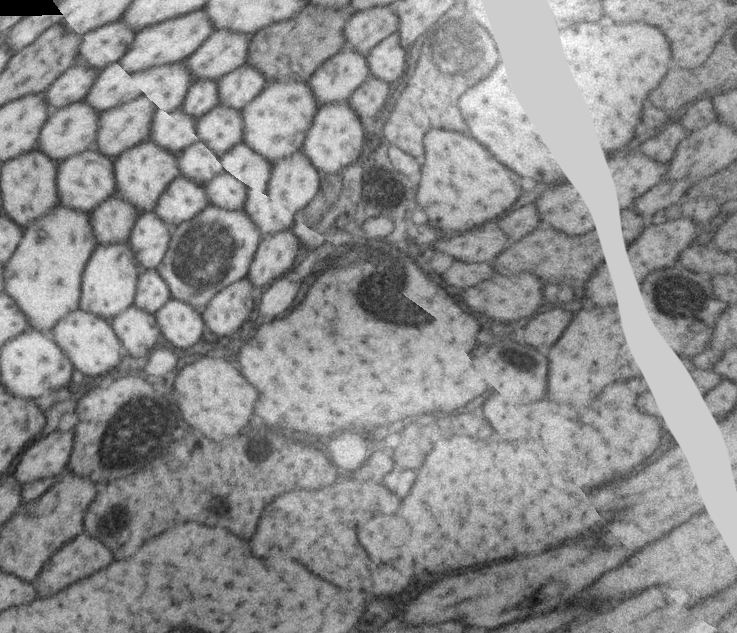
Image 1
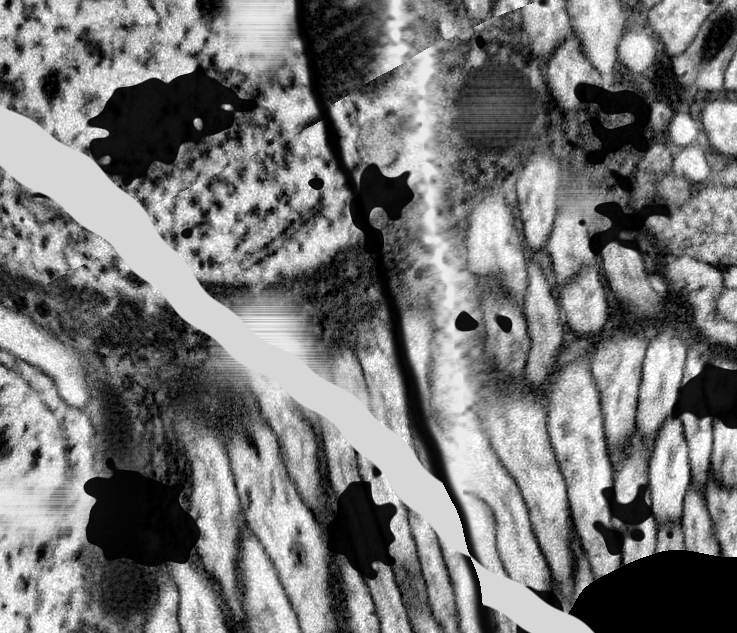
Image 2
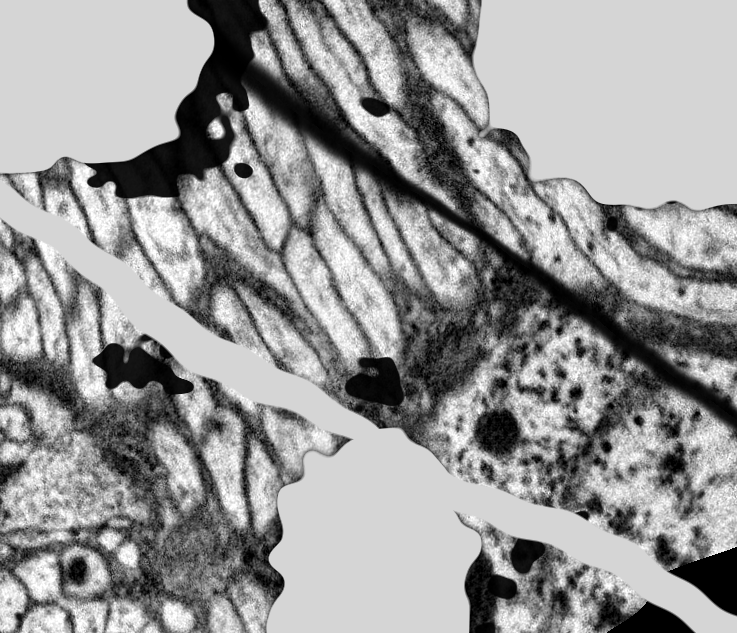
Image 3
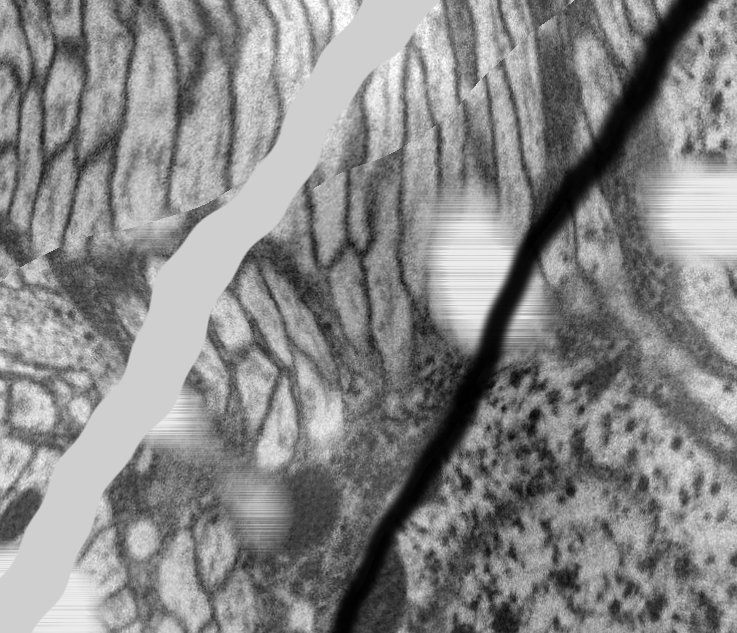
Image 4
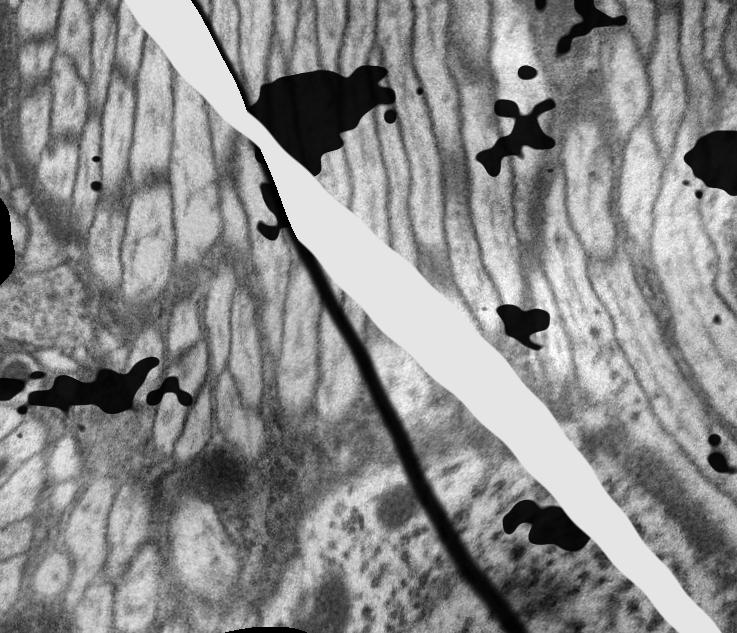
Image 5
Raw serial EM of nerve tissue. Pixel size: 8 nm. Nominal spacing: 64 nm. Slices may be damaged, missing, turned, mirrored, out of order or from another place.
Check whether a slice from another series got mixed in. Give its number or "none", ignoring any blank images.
1

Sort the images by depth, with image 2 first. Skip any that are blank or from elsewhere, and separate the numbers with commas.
2, 4, 3, 5

